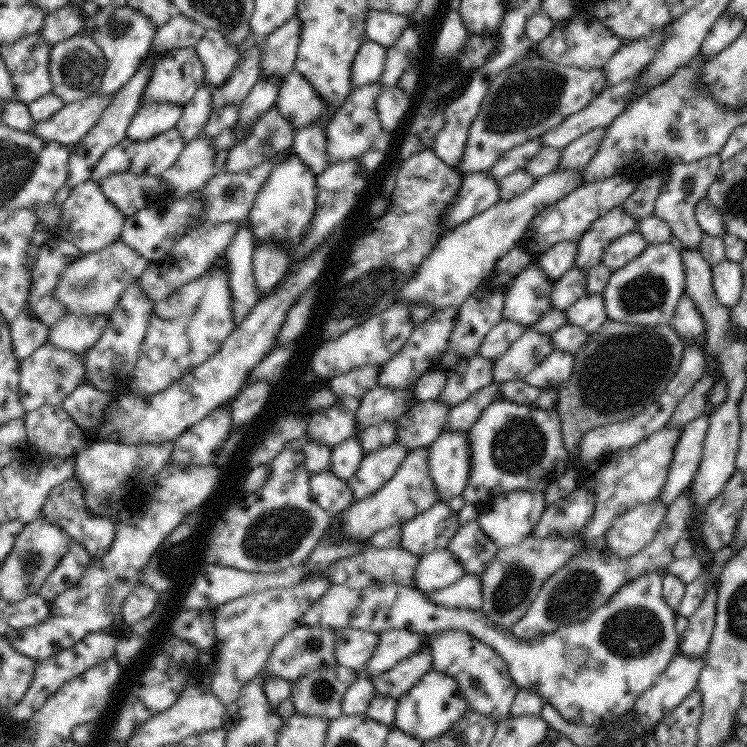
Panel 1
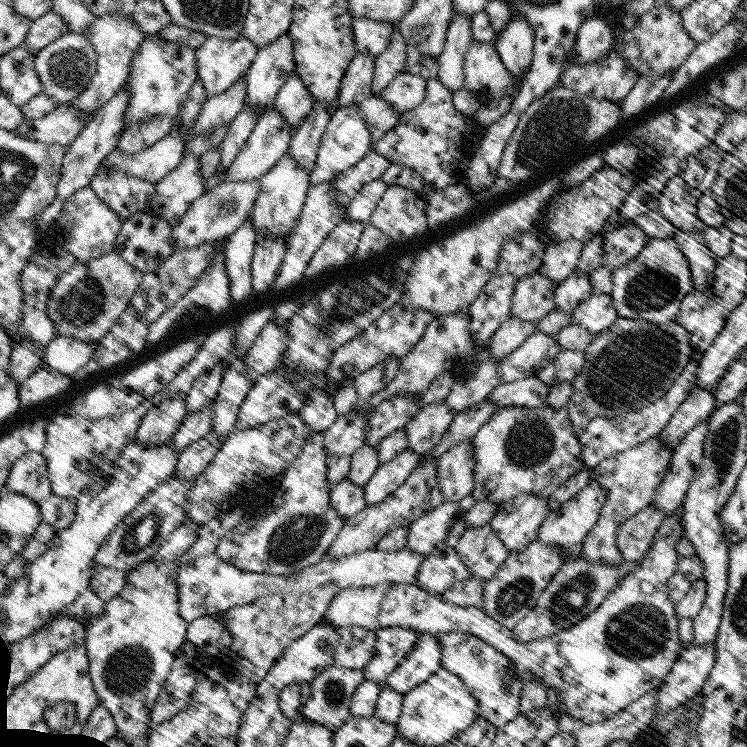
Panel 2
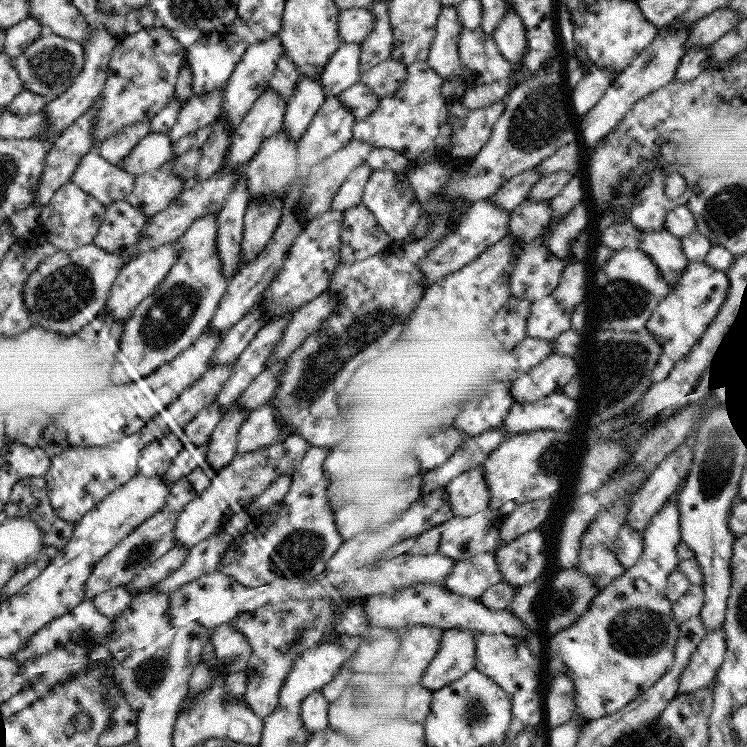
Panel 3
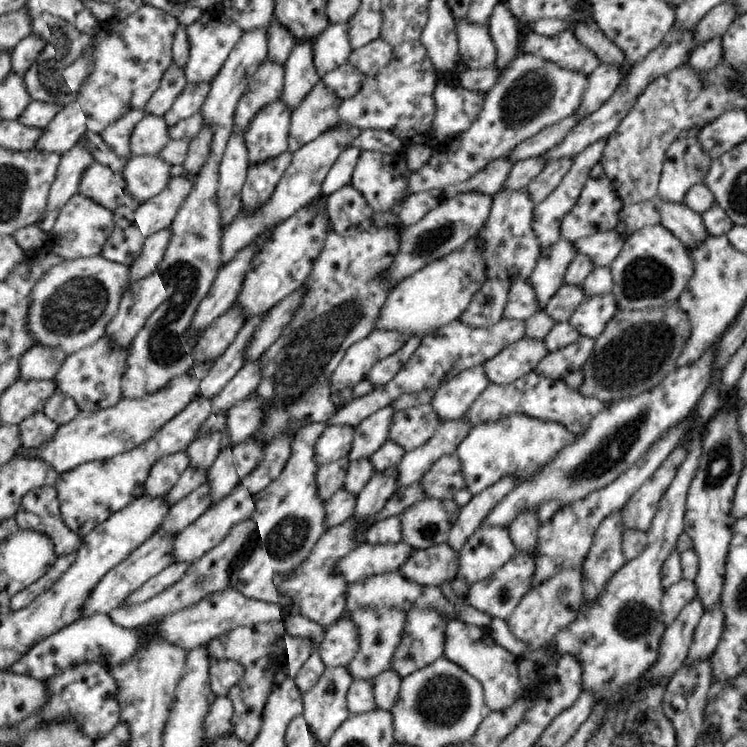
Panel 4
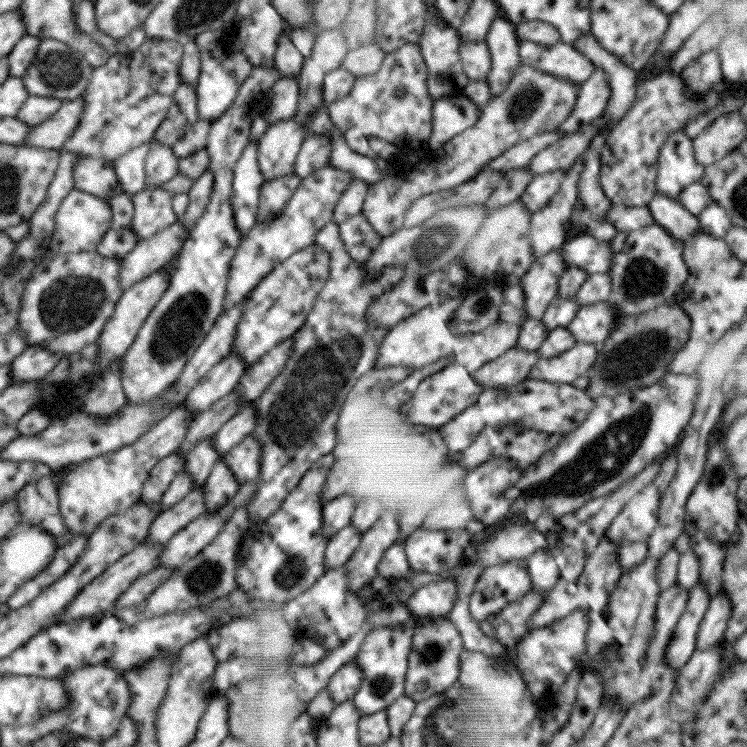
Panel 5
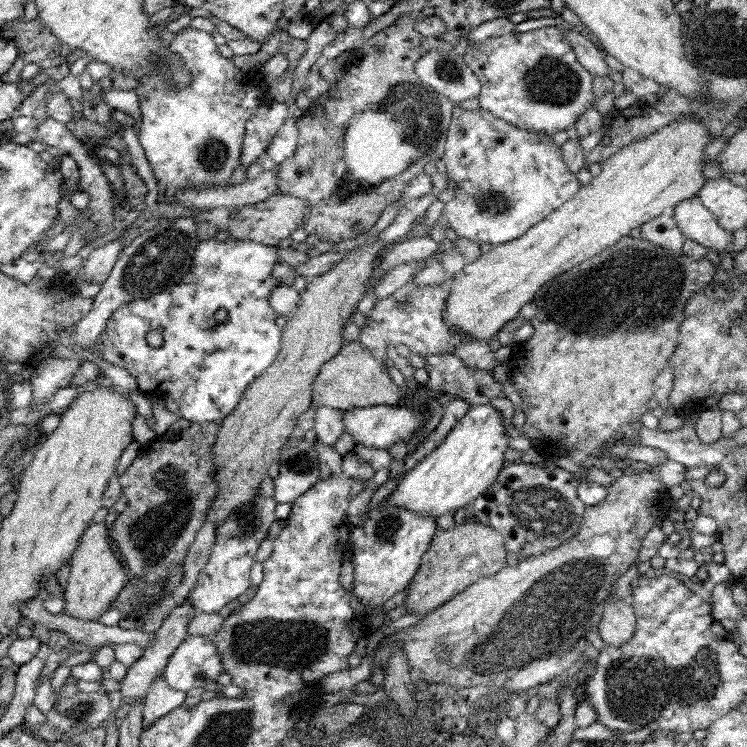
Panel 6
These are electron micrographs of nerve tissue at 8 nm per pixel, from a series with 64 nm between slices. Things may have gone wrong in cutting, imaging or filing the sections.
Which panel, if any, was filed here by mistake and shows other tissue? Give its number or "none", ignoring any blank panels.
6

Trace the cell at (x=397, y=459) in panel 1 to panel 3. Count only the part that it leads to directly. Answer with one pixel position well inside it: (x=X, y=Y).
(x=400, y=497)

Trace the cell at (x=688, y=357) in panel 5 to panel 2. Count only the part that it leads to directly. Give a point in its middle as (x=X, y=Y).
(x=704, y=316)

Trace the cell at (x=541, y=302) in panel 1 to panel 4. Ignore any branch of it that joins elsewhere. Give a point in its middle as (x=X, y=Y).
(x=522, y=306)

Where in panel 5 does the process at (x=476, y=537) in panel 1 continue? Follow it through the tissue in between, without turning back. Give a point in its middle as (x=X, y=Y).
(x=499, y=586)

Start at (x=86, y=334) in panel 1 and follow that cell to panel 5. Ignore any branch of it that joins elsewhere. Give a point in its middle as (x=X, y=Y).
(x=34, y=364)

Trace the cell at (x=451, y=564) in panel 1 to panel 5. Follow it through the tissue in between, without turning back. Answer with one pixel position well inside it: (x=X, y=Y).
(x=436, y=600)

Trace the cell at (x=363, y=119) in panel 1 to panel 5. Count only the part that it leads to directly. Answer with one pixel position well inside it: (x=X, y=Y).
(x=314, y=155)

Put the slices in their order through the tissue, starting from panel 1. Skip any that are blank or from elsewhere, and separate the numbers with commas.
1, 2, 3, 4, 5

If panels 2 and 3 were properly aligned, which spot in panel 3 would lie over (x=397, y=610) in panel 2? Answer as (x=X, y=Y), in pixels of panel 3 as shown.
(x=428, y=612)

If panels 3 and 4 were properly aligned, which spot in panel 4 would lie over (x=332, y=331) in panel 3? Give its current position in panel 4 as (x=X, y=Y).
(x=324, y=310)

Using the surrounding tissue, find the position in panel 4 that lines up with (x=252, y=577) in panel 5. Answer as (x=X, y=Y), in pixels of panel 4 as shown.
(x=250, y=581)

